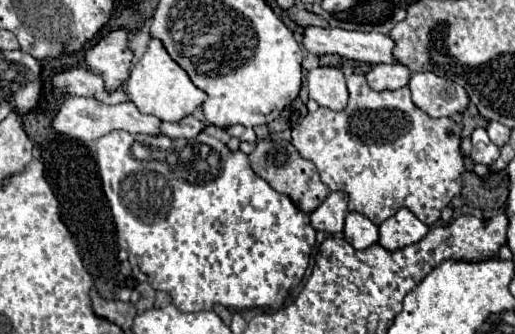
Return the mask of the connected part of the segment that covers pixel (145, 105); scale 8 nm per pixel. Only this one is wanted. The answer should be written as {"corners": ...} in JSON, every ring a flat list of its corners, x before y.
{"corners":[[157,39,149,41,145,55,131,69,131,77,125,87,127,87,129,99,137,105,137,109,141,113,155,115,157,119,171,121,171,123,177,123,183,117,191,115,207,99,207,95,191,83,191,79,185,75,185,71,181,67,177,67,177,63,173,63,173,59,169,59,167,51,161,47,161,43,157,43]]}

